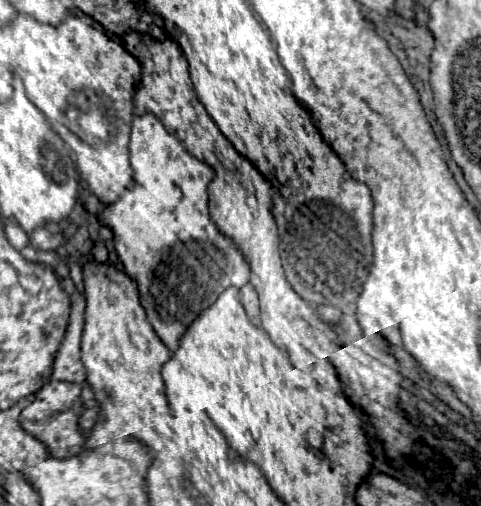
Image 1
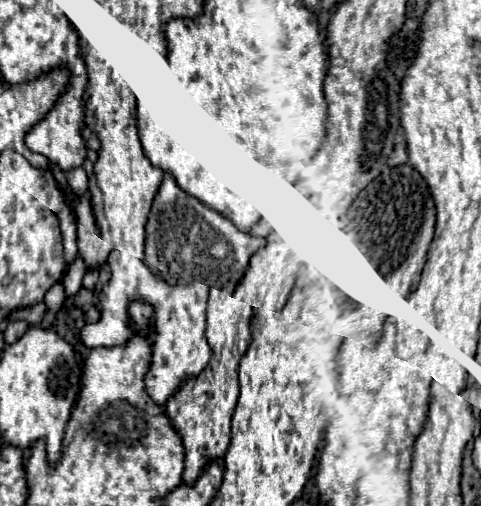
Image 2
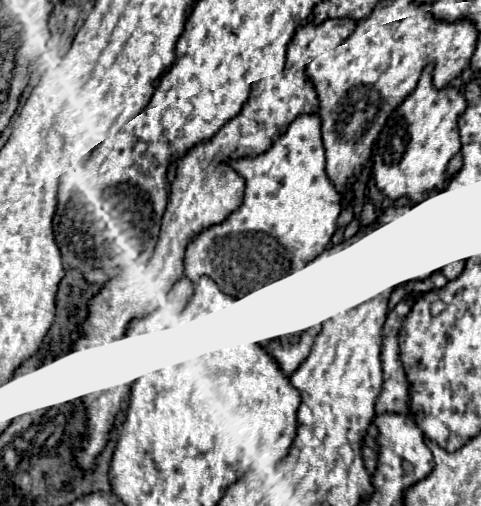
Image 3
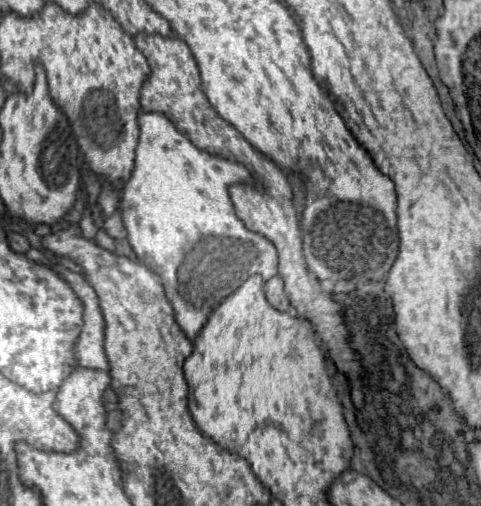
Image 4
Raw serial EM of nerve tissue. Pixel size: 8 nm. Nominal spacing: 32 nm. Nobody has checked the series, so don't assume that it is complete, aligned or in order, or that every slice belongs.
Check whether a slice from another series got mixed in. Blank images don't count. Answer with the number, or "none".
none

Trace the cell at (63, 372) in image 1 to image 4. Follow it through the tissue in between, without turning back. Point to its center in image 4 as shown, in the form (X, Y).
(90, 355)

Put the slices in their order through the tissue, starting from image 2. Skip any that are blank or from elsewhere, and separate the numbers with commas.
2, 1, 3, 4

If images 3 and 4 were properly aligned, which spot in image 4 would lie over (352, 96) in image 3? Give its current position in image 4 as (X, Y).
(109, 100)

